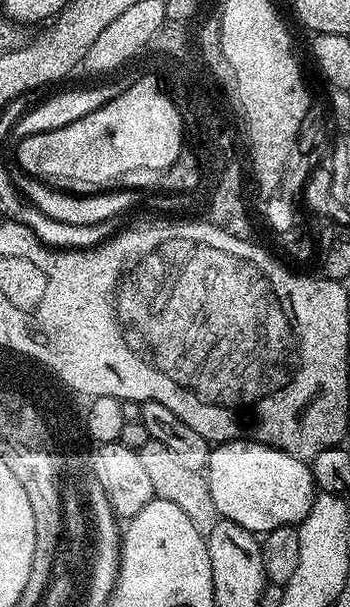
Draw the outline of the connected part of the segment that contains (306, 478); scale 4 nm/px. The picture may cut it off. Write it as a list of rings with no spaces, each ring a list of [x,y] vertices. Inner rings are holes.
[[[247,437],[212,446],[205,474],[219,516],[252,533],[295,527],[309,513],[317,494],[315,478],[304,460]]]

